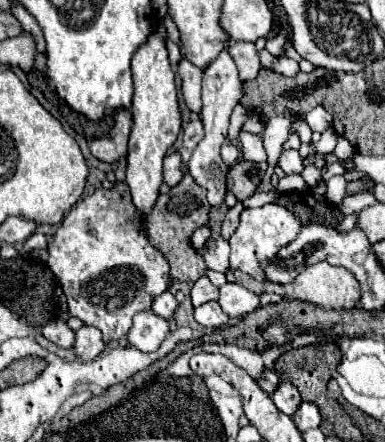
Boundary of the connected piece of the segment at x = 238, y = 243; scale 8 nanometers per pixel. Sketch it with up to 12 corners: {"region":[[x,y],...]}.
{"region":[[279,204],[245,208],[231,268],[265,282],[263,262],[291,244],[301,220]]}

